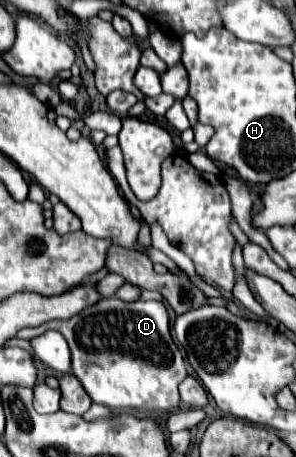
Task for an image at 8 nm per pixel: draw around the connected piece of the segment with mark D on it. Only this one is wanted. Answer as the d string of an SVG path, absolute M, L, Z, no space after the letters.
M113 296L93 304L71 320L55 320L41 328L57 330L65 336L71 348L73 374L81 380L93 402L111 410L169 410L179 406L177 386L185 380L187 368L171 338L169 312L163 302L123 302Z

